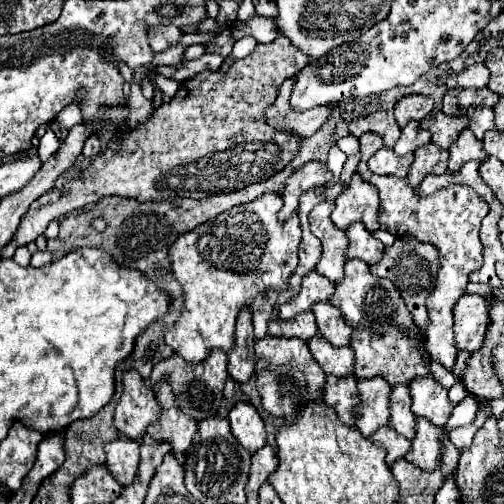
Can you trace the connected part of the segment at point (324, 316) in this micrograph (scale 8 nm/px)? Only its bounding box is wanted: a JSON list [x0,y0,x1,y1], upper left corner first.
[312,302,352,346]

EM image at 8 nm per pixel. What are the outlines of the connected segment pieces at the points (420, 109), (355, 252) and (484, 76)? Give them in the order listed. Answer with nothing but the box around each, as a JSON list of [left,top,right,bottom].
[[394,94,434,128],[346,222,384,264],[446,64,490,88]]

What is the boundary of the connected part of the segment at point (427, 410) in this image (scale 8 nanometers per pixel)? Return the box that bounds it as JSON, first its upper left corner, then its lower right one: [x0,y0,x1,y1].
[410,376,456,426]

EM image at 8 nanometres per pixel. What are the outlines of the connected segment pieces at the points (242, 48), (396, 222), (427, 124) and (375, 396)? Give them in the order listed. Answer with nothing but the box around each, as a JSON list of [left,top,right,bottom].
[[228,36,257,61],[358,134,488,370],[421,111,468,150],[356,378,392,436]]

